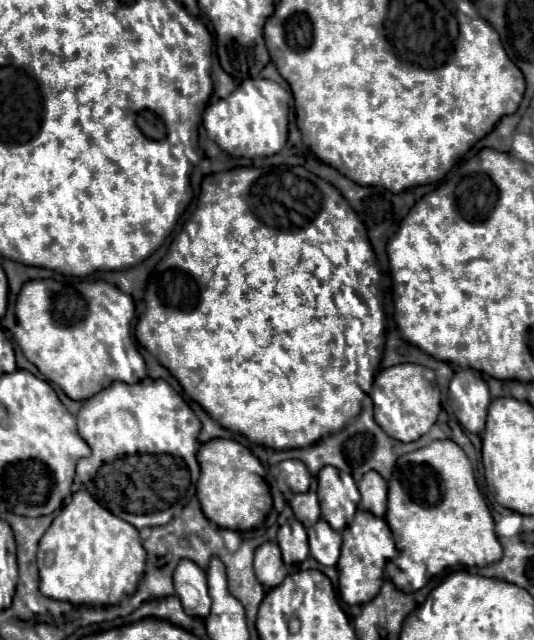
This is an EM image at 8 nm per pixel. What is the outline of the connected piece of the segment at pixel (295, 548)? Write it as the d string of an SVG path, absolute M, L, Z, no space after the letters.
M295 517L289 519L283 527L279 527L277 543L279 543L279 547L281 547L283 561L285 561L287 565L301 563L301 561L307 559L307 555L309 555L309 545L307 545L305 527L303 527L301 523L297 523Z

